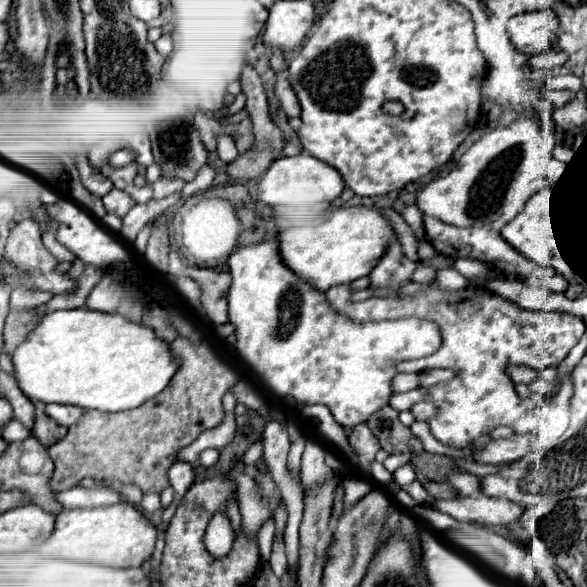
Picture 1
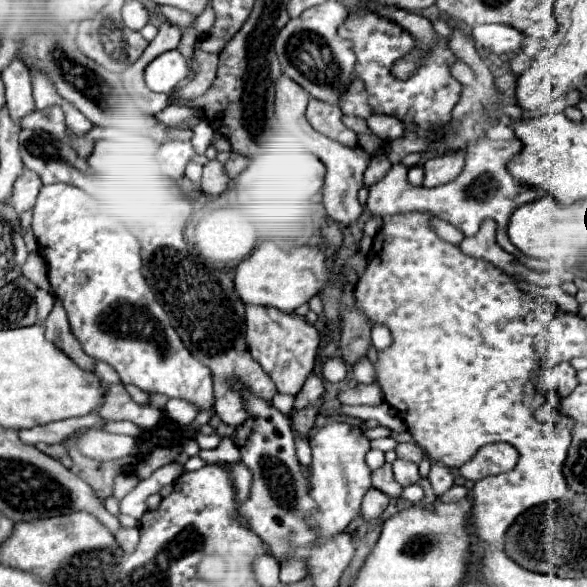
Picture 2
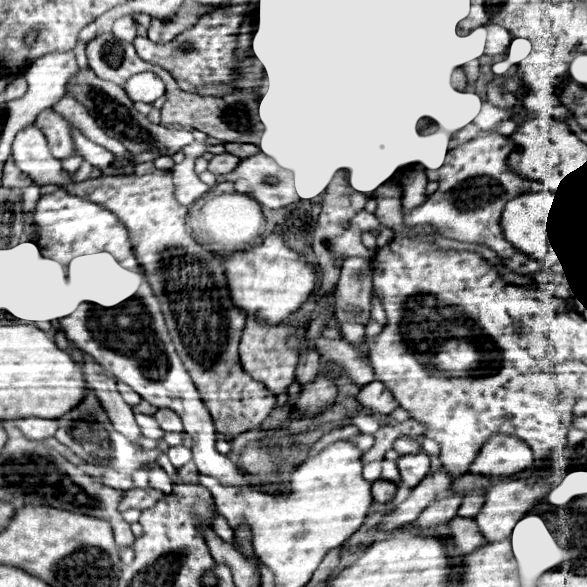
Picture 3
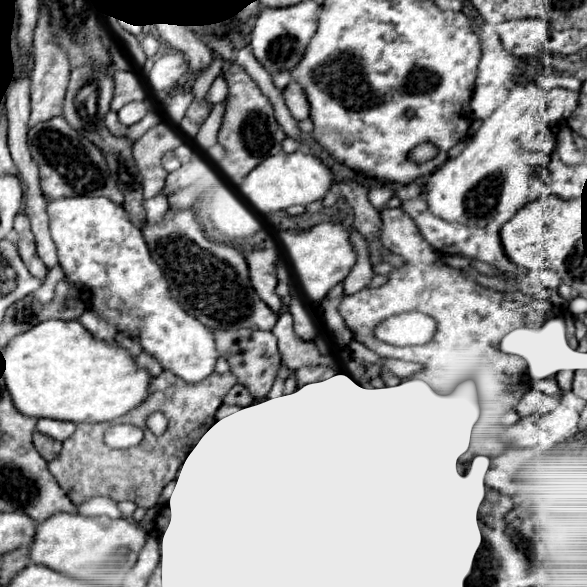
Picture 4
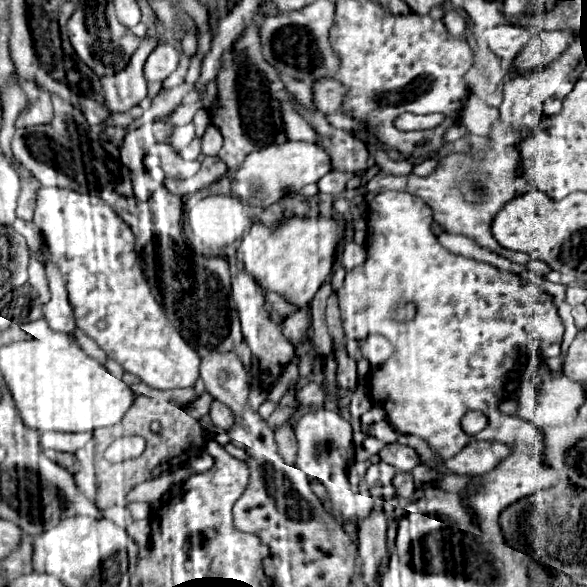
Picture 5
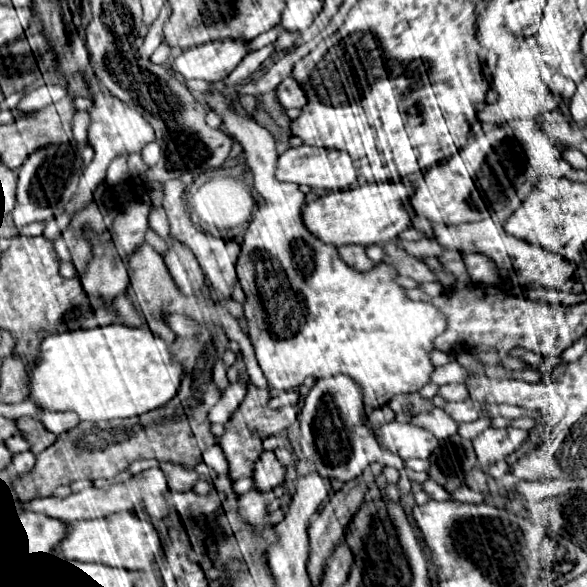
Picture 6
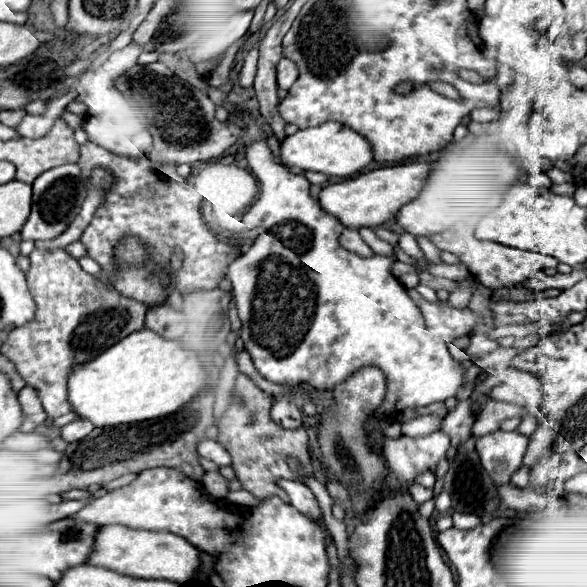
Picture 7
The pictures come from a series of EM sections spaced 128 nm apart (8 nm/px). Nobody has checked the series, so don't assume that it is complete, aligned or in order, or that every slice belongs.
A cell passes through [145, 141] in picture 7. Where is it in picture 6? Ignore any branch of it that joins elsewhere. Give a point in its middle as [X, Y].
[151, 155]

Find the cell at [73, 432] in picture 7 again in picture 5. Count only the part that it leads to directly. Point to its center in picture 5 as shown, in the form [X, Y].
[71, 443]

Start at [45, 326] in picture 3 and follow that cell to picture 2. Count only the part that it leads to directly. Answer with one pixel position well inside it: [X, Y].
[45, 302]

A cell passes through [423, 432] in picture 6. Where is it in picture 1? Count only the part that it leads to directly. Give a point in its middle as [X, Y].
[407, 475]

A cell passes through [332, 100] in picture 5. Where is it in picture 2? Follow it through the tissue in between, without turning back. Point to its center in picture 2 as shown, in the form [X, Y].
[355, 102]

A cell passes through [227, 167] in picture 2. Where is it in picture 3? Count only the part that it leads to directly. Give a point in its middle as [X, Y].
[241, 150]

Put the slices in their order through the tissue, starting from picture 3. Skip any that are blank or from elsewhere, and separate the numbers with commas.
3, 2, 5, 4, 1, 6, 7

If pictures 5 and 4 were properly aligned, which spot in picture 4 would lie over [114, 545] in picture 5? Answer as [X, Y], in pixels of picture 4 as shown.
[110, 539]

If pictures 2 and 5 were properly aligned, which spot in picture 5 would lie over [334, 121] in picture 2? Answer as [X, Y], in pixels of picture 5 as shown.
[332, 118]

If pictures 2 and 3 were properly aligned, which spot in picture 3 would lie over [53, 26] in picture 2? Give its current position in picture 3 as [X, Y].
[61, 29]

